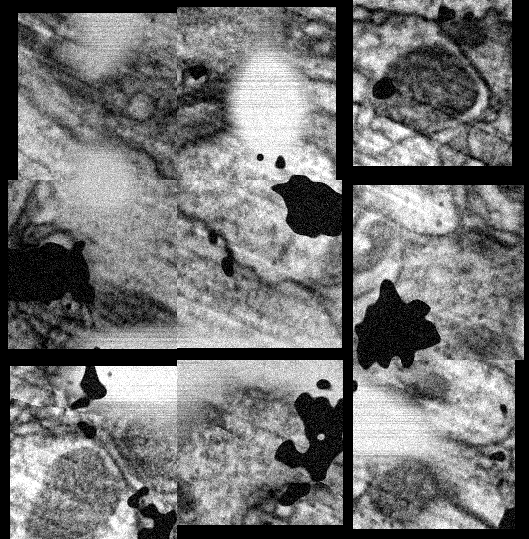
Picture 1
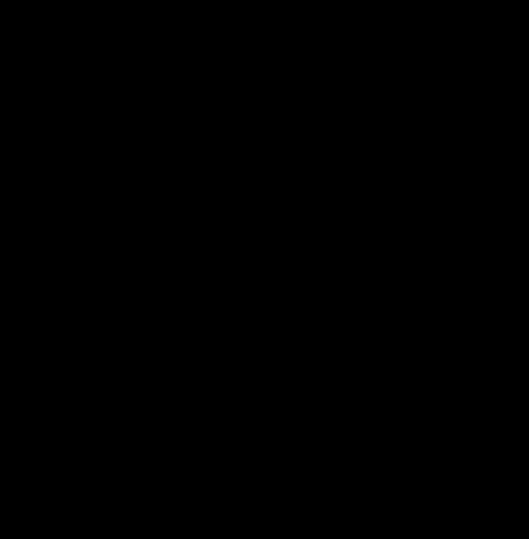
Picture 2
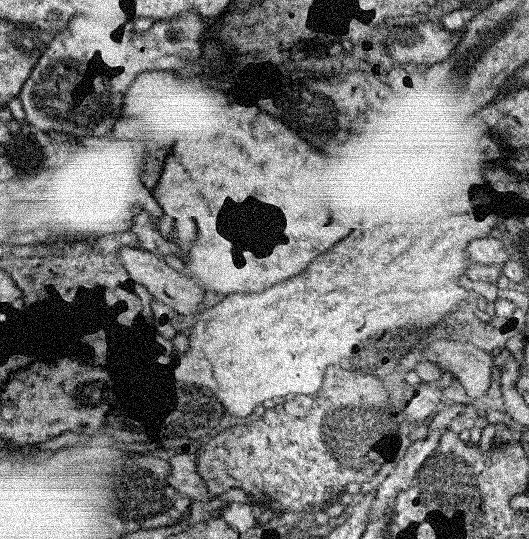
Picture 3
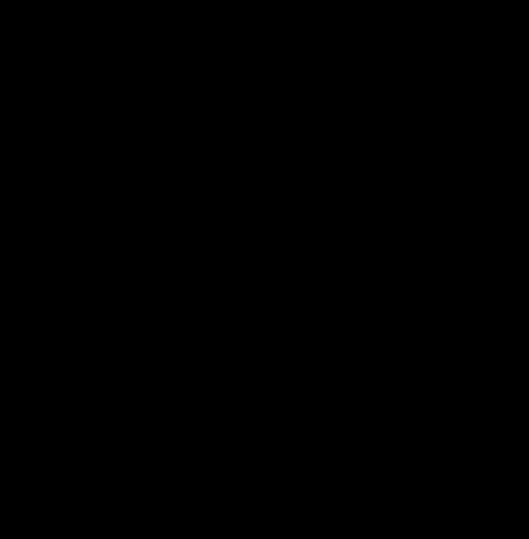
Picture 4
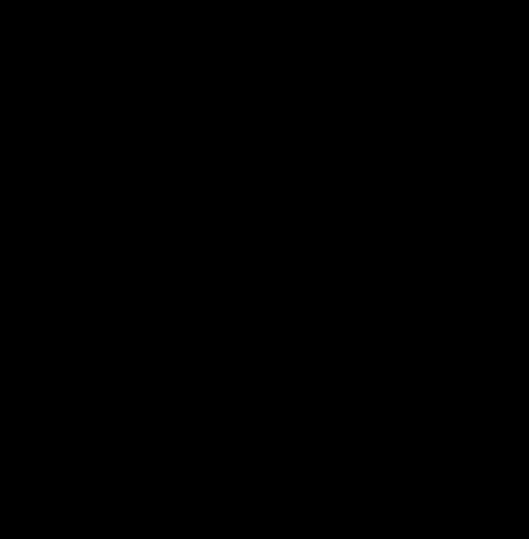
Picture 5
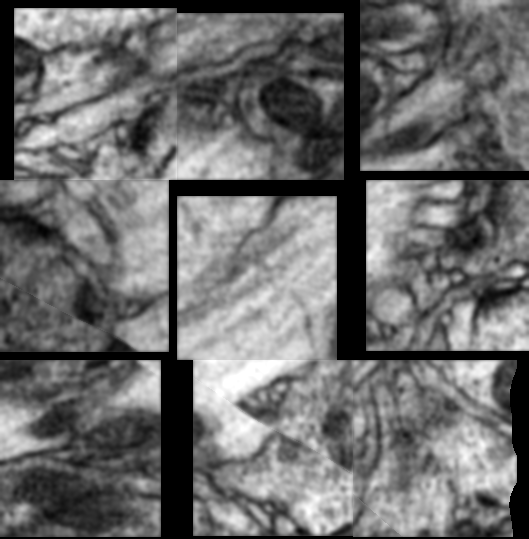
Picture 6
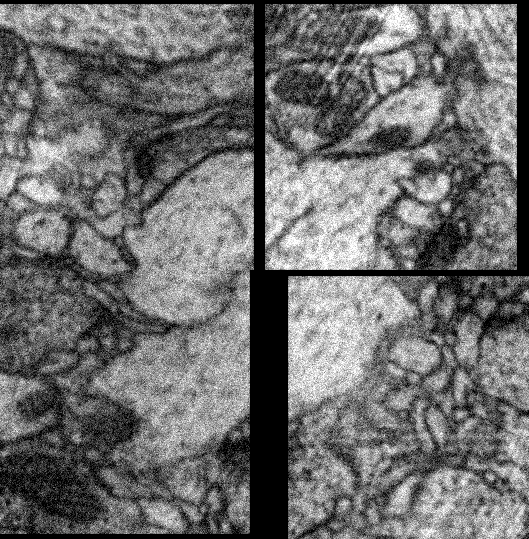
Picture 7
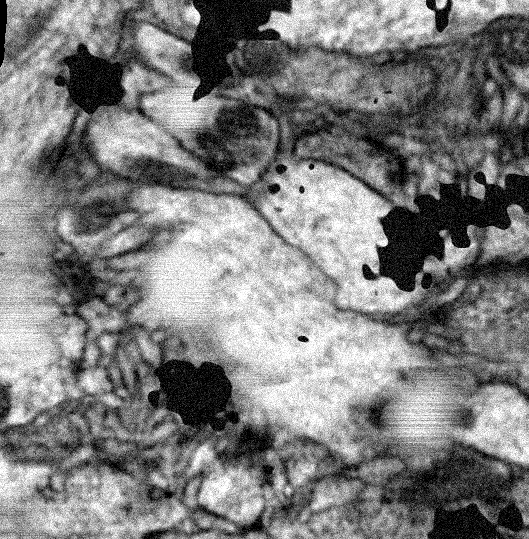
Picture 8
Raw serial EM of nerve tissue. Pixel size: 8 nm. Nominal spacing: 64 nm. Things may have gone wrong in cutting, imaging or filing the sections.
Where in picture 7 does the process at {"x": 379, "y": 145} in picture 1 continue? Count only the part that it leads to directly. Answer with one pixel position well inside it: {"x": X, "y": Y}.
{"x": 109, "y": 196}

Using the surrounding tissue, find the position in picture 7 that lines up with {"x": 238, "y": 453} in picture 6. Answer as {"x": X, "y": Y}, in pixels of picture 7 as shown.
{"x": 180, "y": 457}

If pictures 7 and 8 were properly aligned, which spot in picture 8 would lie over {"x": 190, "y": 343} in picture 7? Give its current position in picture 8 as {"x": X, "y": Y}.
{"x": 346, "y": 324}

